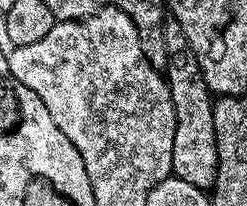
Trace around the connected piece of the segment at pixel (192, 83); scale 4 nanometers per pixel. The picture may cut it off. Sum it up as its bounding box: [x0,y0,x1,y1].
[164,19,218,190]

